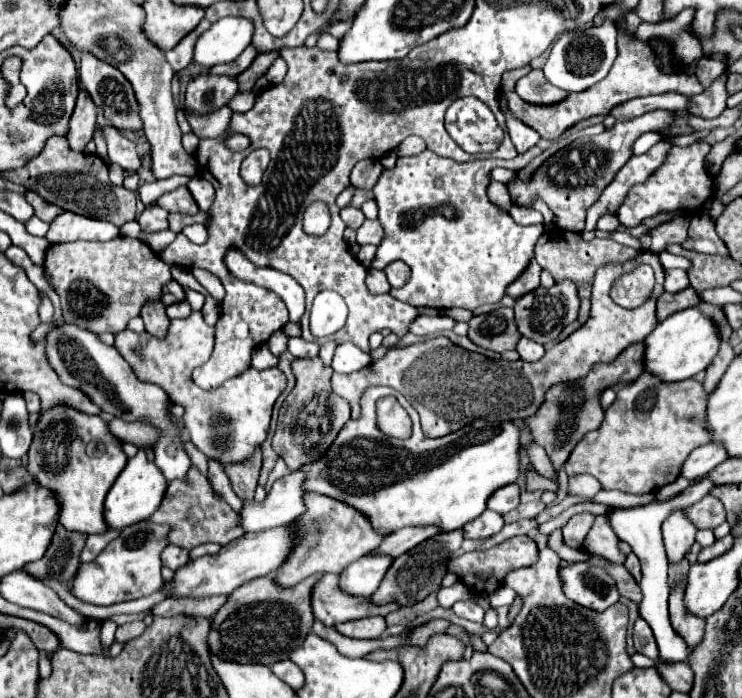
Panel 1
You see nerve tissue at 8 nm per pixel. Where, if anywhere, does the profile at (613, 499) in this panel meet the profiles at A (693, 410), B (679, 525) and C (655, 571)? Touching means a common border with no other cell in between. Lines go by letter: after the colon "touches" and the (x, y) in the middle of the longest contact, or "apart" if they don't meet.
A: touches (627, 492)
B: apart
C: touches (635, 506)

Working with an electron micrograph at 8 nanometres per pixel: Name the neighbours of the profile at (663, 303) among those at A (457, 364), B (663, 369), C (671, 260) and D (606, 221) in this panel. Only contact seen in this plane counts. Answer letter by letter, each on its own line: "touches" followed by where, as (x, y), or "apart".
A: touches (655, 306)
B: touches (677, 311)
C: apart
D: apart

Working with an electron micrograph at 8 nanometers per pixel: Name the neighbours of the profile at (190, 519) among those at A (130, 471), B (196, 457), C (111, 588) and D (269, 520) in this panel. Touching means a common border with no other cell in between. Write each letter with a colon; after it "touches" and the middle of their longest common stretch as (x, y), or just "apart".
A: touches (161, 501)
B: touches (200, 471)
C: touches (163, 523)
D: touches (240, 523)

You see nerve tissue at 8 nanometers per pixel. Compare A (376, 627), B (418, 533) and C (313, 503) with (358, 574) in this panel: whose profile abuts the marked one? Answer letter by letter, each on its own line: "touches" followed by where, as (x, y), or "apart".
A: apart
B: touches (386, 553)
C: touches (355, 560)

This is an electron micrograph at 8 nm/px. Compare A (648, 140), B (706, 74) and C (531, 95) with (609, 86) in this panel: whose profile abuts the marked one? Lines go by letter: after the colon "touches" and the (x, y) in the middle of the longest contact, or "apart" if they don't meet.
A: apart
B: touches (699, 80)
C: touches (539, 104)

